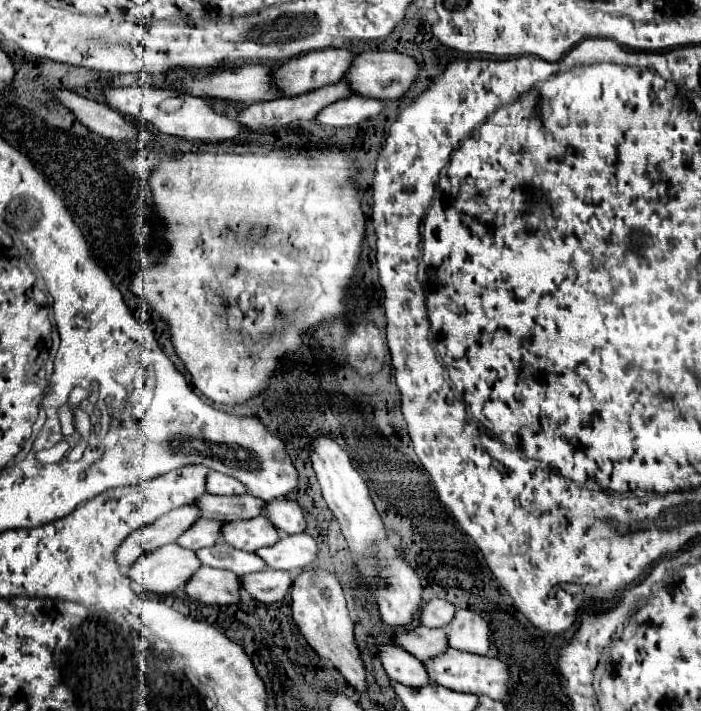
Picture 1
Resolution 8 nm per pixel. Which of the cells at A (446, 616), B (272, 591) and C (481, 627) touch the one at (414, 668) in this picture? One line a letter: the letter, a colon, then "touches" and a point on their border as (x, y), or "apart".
A: apart
B: apart
C: apart

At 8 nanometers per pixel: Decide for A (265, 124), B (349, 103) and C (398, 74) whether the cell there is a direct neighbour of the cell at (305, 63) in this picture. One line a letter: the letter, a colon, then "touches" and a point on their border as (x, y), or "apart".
A: touches (313, 89)
B: apart
C: touches (349, 66)

